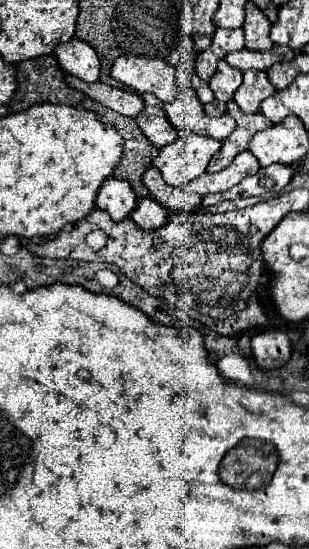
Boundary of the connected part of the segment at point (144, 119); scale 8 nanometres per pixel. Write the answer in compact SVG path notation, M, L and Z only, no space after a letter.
M144 93L142 99L144 99L144 109L138 113L136 123L156 147L166 147L178 137L178 131L166 119L162 111L162 101L158 97L154 97L152 93Z

